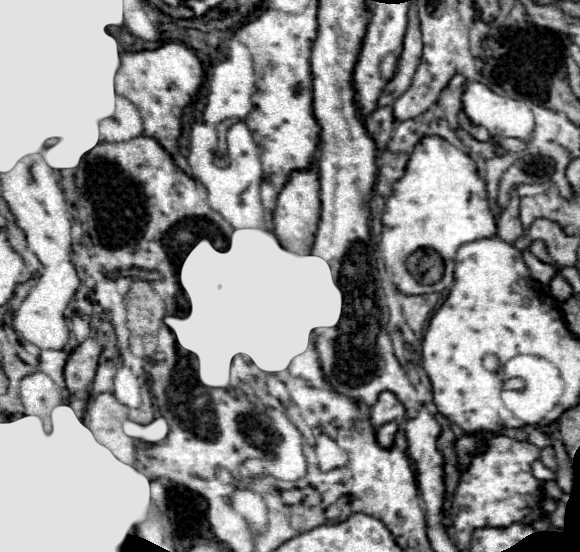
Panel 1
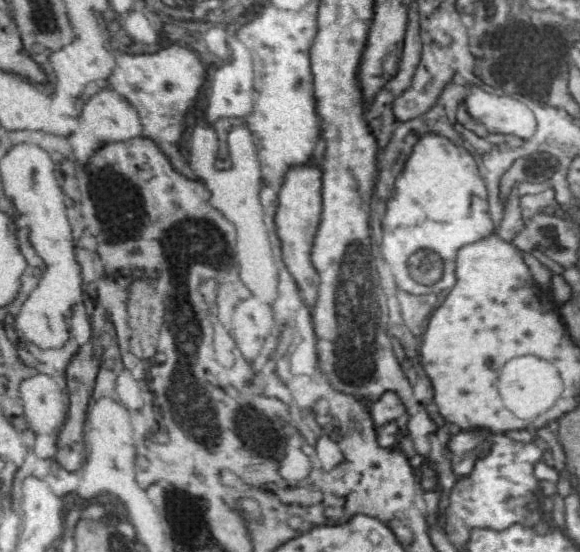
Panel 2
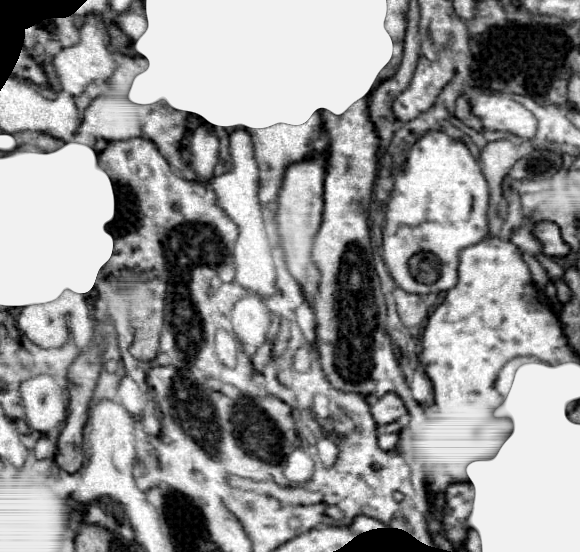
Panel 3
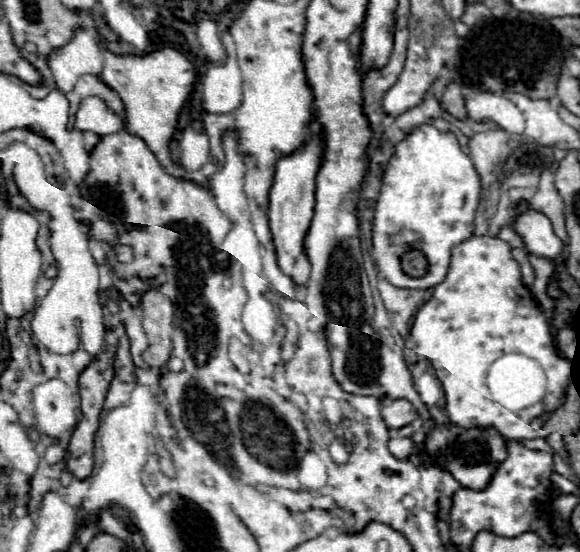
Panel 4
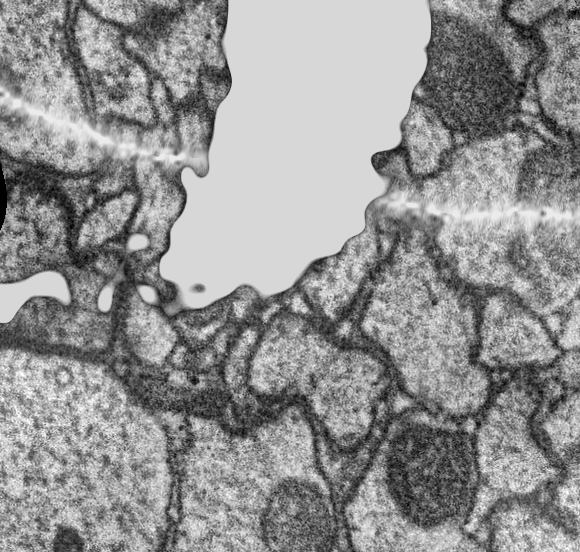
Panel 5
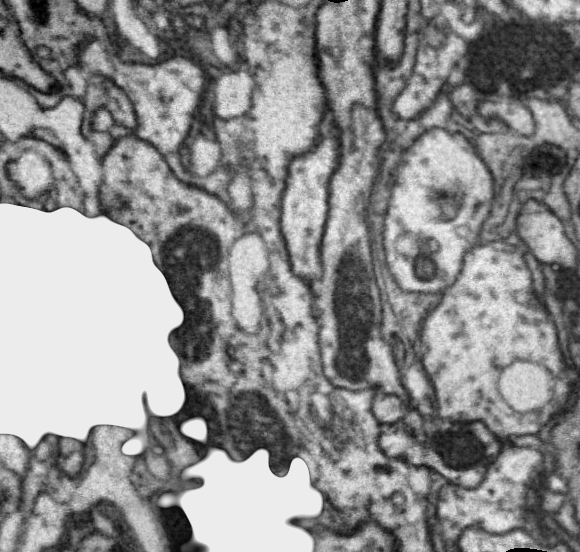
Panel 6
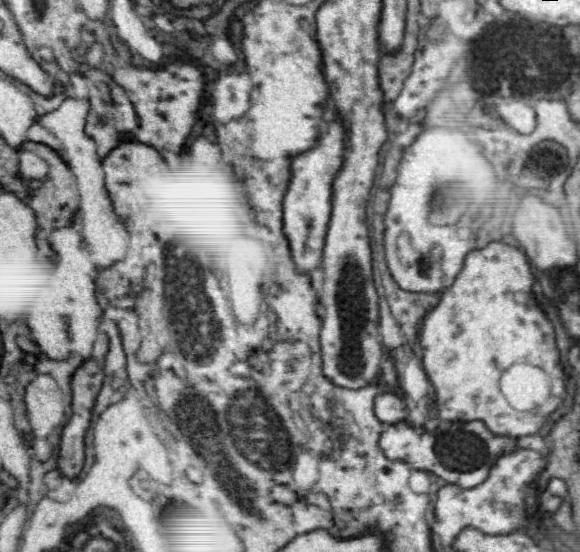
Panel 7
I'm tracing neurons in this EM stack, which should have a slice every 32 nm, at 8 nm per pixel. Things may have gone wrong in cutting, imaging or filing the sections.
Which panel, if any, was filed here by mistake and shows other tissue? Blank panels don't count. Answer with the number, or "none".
5

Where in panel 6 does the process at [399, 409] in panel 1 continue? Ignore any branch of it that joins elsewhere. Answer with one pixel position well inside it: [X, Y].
[390, 409]

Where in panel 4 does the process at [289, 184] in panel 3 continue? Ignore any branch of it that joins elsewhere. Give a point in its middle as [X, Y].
[291, 197]

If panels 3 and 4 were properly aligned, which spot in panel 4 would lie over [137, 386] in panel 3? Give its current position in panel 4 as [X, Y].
[148, 390]

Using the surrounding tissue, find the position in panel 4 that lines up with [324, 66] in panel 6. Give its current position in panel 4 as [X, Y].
[313, 62]

